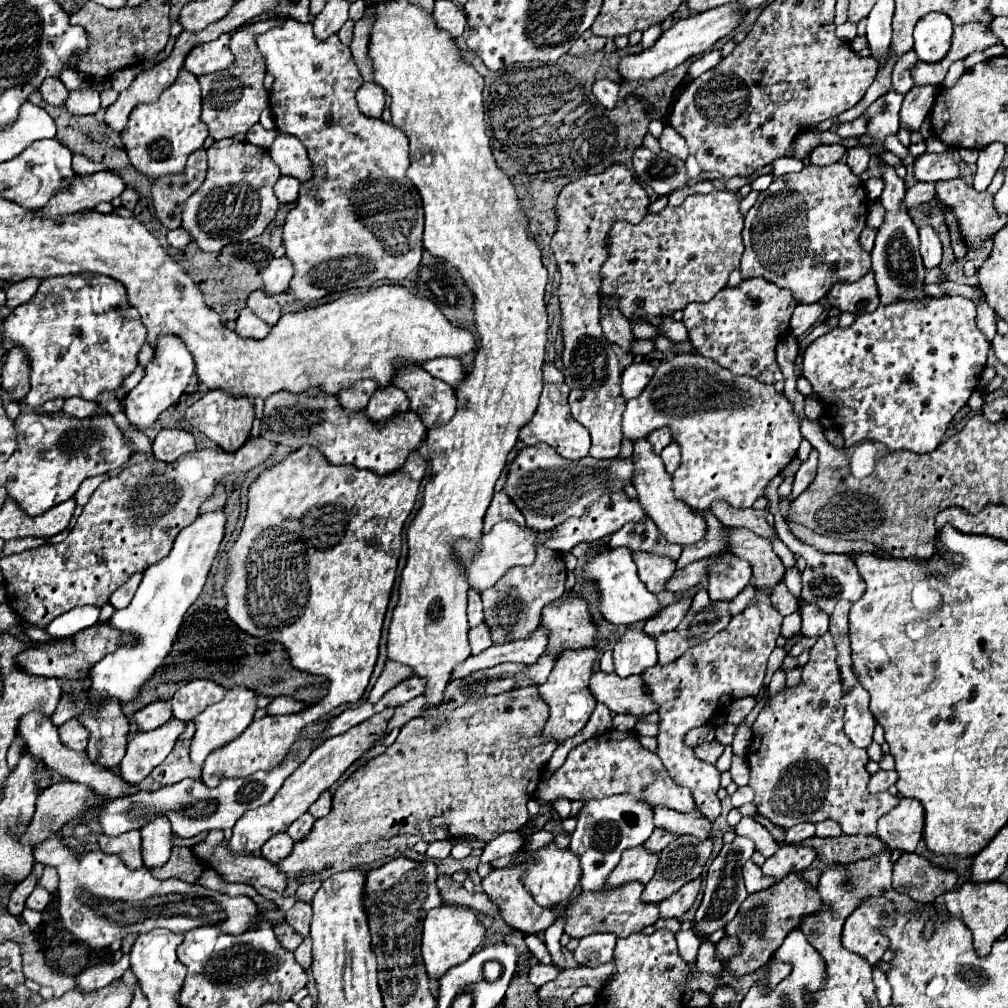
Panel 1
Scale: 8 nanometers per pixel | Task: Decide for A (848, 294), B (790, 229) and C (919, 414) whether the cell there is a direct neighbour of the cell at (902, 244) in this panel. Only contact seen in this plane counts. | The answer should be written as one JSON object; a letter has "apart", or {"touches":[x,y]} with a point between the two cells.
{"A":{"touches":[876,285]},"B":{"touches":[869,261]},"C":{"touches":[903,299]}}

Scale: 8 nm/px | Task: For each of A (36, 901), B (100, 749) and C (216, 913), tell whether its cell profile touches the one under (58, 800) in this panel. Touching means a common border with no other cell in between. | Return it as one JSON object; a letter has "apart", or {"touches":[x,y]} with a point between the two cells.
{"A":"apart","B":"apart","C":{"touches":[47,838]}}

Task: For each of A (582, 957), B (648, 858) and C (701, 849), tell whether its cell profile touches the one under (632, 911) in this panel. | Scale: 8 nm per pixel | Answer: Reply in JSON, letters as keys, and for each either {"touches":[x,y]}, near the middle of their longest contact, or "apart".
{"A":{"touches":[599,932]},"B":{"touches":[624,885]},"C":{"touches":[643,900]}}

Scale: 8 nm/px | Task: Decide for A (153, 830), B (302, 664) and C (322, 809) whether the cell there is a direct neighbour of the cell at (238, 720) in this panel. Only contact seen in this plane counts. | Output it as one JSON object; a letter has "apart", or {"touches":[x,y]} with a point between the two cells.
{"A":"apart","B":{"touches":[227,742]},"C":"apart"}

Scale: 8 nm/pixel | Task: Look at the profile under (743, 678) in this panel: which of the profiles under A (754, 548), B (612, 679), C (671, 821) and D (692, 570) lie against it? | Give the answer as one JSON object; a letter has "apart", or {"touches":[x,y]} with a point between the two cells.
{"A":{"touches":[762,586]},"B":{"touches":[646,695]},"C":{"touches":[704,814]},"D":"apart"}

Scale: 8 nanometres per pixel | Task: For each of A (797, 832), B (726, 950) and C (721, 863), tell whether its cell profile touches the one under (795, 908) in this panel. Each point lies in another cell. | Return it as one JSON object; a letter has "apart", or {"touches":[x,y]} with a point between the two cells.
{"A":"apart","B":{"touches":[738,947]},"C":{"touches":[737,910]}}

